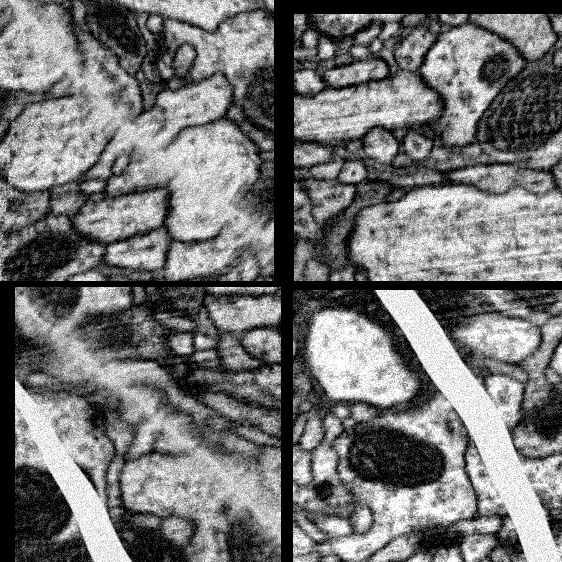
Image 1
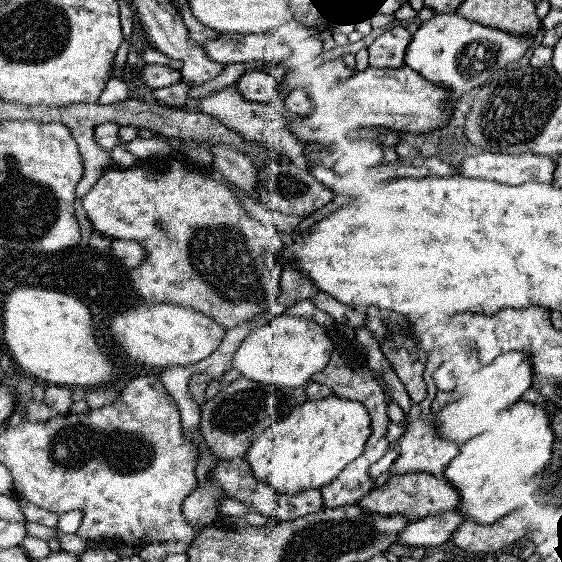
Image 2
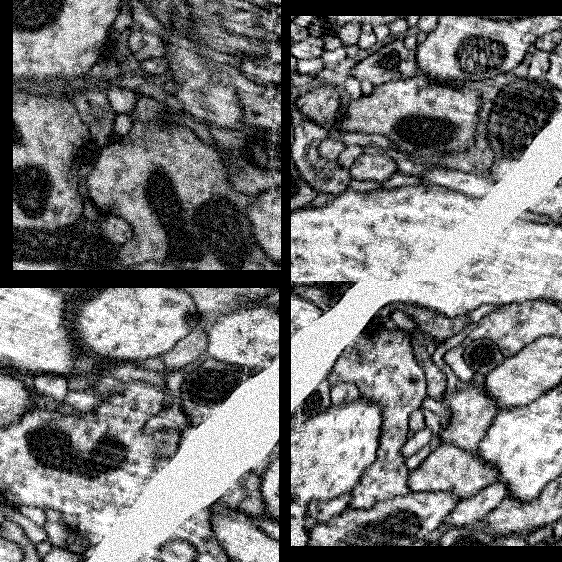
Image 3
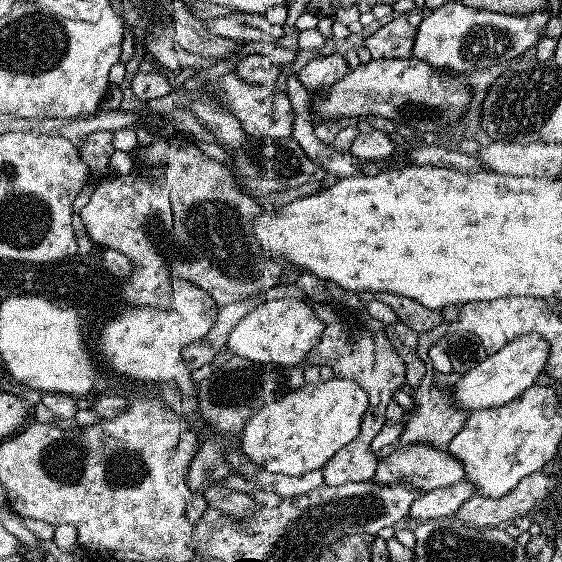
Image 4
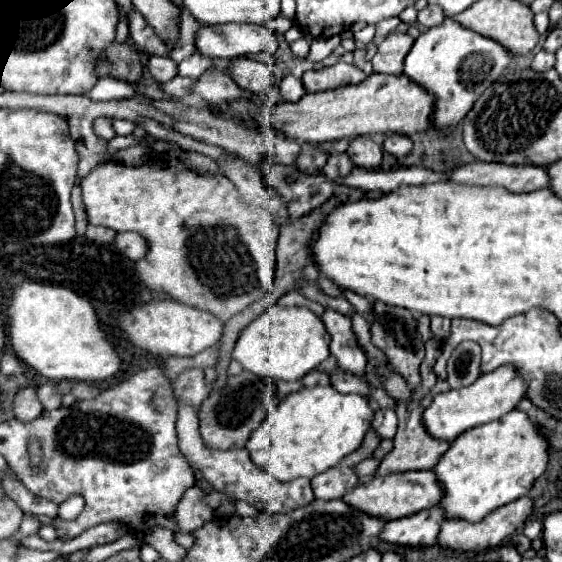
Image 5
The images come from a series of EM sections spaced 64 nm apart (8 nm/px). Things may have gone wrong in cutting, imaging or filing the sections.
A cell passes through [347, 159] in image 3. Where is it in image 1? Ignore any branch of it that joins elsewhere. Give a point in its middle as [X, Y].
[354, 172]

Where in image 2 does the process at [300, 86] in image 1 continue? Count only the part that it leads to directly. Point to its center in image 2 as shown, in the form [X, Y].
[296, 102]

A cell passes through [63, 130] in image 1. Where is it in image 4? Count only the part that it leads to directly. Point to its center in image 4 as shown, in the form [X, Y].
[292, 437]

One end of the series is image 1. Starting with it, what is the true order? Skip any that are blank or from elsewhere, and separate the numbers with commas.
1, 5, 2, 4, 3

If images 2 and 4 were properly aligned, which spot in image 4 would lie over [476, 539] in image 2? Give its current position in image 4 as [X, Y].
[472, 516]

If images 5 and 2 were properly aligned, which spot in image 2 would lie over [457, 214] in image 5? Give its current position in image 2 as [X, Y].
[454, 207]

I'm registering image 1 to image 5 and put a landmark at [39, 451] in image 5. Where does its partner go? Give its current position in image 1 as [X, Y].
[327, 473]

